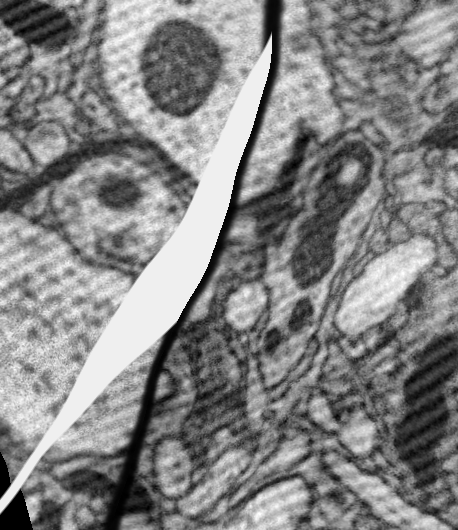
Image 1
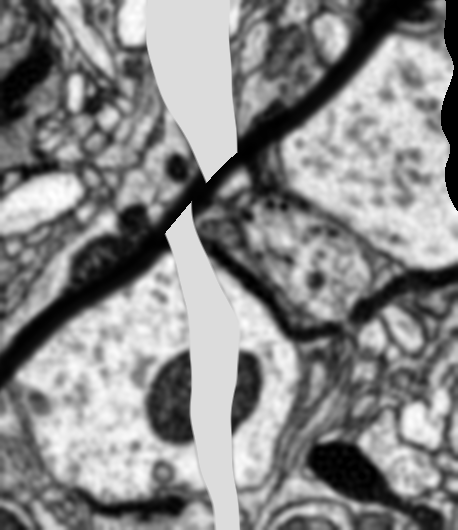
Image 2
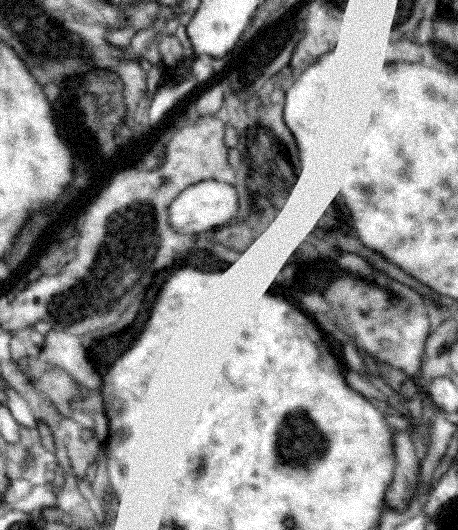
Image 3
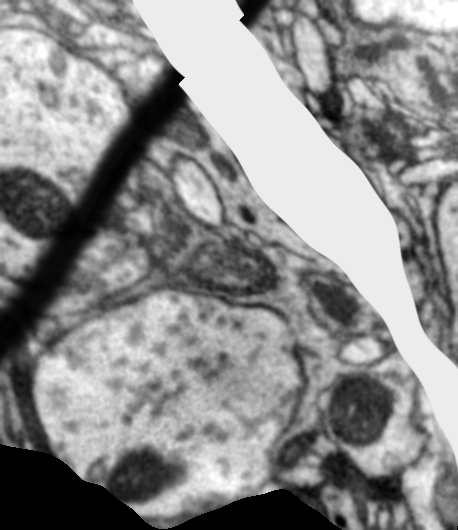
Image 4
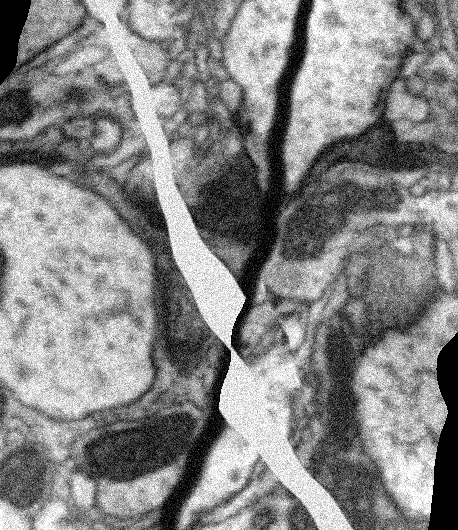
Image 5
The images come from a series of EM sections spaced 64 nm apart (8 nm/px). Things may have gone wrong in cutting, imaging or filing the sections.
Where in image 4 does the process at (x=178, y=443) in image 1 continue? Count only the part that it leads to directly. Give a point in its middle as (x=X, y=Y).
(x=360, y=350)

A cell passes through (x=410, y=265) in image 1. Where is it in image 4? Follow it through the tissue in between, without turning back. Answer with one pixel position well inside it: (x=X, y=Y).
(x=313, y=60)

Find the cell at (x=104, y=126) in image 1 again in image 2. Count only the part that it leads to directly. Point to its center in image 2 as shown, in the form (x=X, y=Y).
(x=319, y=373)

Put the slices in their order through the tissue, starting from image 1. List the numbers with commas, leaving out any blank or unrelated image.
1, 2, 4, 3, 5

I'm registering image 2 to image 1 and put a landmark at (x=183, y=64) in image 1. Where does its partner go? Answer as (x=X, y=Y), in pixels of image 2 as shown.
(x=180, y=401)

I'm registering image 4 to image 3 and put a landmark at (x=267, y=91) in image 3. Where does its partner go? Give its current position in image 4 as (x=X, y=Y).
(x=290, y=296)

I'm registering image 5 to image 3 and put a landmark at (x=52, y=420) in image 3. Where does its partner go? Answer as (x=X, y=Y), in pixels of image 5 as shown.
(x=448, y=107)

